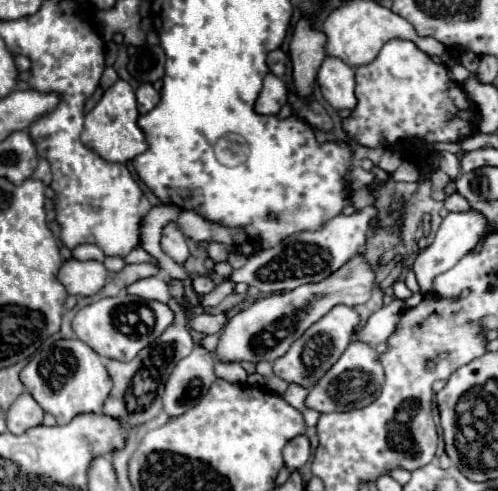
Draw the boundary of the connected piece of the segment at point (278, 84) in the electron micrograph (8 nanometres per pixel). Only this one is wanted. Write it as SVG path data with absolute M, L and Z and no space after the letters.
M268 72L264 78L264 88L256 100L256 112L258 114L278 114L282 104L288 100L288 88L282 78Z

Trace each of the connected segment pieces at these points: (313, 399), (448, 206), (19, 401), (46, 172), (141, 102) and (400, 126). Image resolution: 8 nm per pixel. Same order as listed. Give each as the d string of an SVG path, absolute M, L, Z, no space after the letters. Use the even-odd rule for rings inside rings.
M350 342L340 360L310 388L306 408L318 412L348 412L368 406L380 394L384 384L384 370L378 360L378 352L364 342Z
M458 192L450 194L446 200L444 200L444 212L466 212L470 210L470 204L468 200L464 200L464 196L460 196Z
M20 394L6 412L6 424L12 434L24 434L26 430L42 424L42 408L40 404L28 394Z
M40 160L40 162L38 162L38 166L36 166L36 172L32 174L32 178L36 178L36 180L42 180L42 182L48 186L48 184L50 184L50 180L52 180L50 164L48 164L46 160Z
M140 84L140 88L136 90L136 100L138 100L138 112L146 114L160 102L160 92L152 84Z
M390 40L388 44L384 44L384 48L380 50L378 58L372 64L356 68L356 98L358 98L358 106L352 110L352 116L344 120L344 130L348 132L350 140L370 148L380 146L380 142L384 144L398 142L398 146L406 154L420 154L420 156L404 156L406 160L414 164L422 164L428 158L426 154L430 150L416 146L414 140L408 140L408 138L418 136L432 142L458 142L462 136L468 136L474 132L474 126L478 120L476 108L468 100L466 92L452 80L452 74L448 72L448 68L434 64L424 52L420 52L408 40Z

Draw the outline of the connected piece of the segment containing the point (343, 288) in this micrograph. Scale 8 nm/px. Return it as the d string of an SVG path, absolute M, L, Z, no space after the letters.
M354 256L348 264L344 264L338 272L330 274L326 280L318 284L304 284L292 292L274 294L262 300L252 302L246 310L234 314L224 332L220 334L218 348L214 356L220 362L274 362L284 356L294 340L298 340L314 322L318 322L324 314L328 314L334 306L358 306L366 304L374 288L374 270L366 264L362 256Z

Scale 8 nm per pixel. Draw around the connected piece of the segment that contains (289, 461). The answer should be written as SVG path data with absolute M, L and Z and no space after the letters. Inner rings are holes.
M296 436L284 448L284 466L294 472L302 468L310 458L310 442L306 436Z

